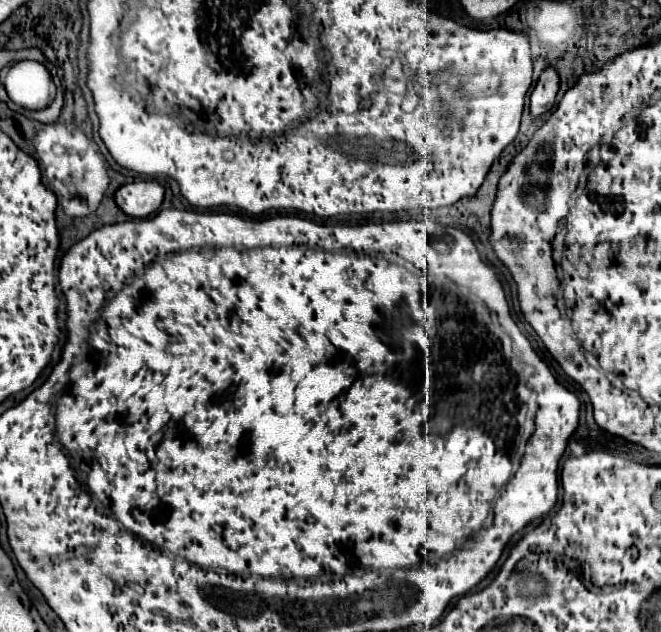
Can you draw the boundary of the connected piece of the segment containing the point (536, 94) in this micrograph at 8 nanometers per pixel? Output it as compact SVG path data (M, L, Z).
M546 68L530 96L530 114L540 116L554 108L556 92L558 92L558 74L554 68Z

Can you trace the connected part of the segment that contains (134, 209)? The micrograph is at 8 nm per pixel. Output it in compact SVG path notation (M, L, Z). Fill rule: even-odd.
M140 180L122 186L116 192L116 204L132 218L146 218L160 208L164 186L154 180Z

